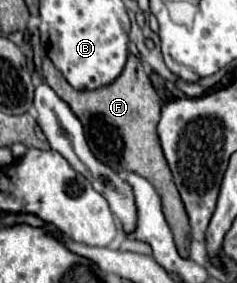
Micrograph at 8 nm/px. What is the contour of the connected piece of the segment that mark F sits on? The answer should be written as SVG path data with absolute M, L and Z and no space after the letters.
M129 53L125 71L121 71L121 75L109 87L99 87L97 91L77 91L77 89L69 87L67 79L61 75L61 71L57 71L57 67L53 67L49 57L43 57L41 73L43 73L45 81L57 91L57 95L69 103L73 113L83 123L89 147L97 159L101 159L103 163L109 163L113 169L123 167L127 171L135 171L141 177L145 177L149 183L153 183L153 187L157 189L157 193L161 197L163 213L173 231L177 251L181 257L187 257L189 241L191 241L189 219L187 219L183 201L179 197L179 191L173 183L173 175L171 175L165 155L161 151L161 143L159 143L159 135L157 135L157 121L159 121L159 111L161 111L159 101L161 99L159 99L155 87L151 85L145 65L139 61L139 57Z

